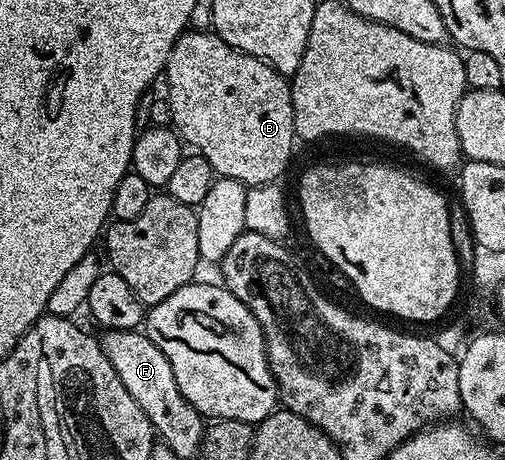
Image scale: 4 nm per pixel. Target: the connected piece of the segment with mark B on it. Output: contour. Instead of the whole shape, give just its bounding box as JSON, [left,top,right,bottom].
[164,30,296,186]

